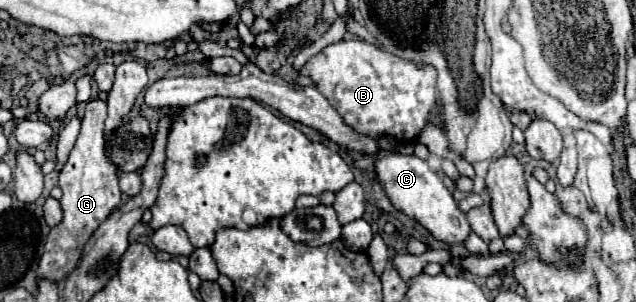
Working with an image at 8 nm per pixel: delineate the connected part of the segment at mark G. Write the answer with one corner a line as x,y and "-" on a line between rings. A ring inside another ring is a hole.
91,99
85,105
85,115
81,119
81,131
75,141
75,147
69,153
67,163
59,173
59,187
63,191
61,207
63,221
55,225
45,243
45,253
37,267
37,279
49,279
59,283
65,279
73,267
77,267
81,259
81,251
89,241
89,235
109,217
109,213
121,203
121,191
117,183
117,171
111,161
105,157
105,139
103,139
103,123
107,117
107,101

